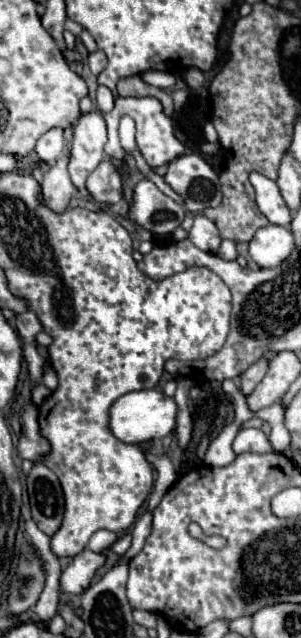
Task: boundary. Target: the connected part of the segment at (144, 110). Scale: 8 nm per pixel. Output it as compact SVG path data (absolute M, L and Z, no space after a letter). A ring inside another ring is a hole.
M117 98L115 102L115 108L105 114L105 122L107 122L107 132L109 132L109 142L105 146L105 154L109 158L117 158L117 160L123 160L123 148L119 144L119 136L117 136L117 126L119 126L119 118L127 114L135 120L135 128L137 128L137 142L139 142L139 150L141 150L141 156L147 160L147 164L151 168L157 168L157 166L165 166L169 164L173 158L177 156L183 156L187 153L187 146L182 143L173 132L173 122L171 118L167 118L163 114L163 108L161 108L161 102L157 98Z

